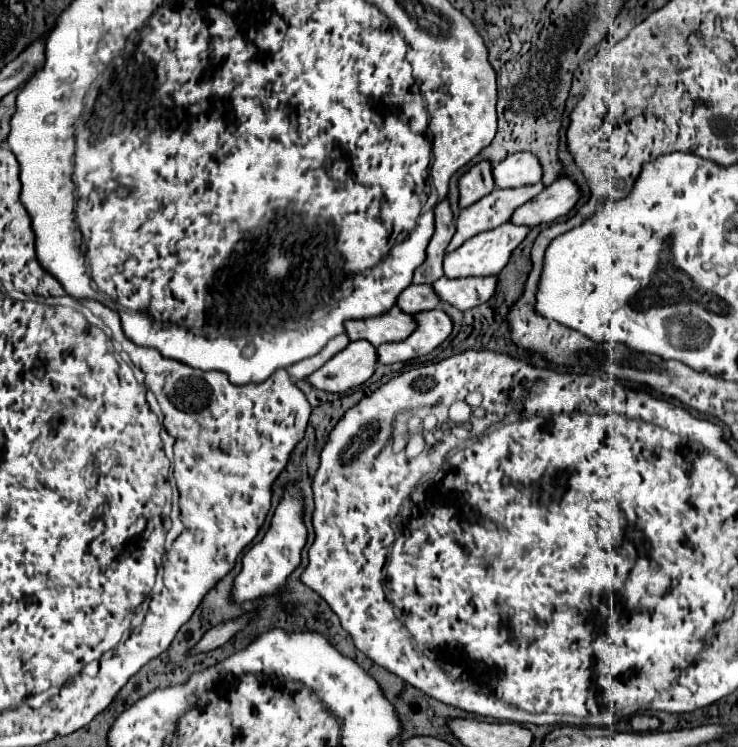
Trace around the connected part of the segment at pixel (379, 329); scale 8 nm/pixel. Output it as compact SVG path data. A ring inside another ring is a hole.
M397 305L387 315L379 315L375 319L359 319L359 321L353 319L345 323L351 341L367 339L375 347L379 347L381 343L407 339L411 331L415 331L415 327L417 327L415 315L407 315Z

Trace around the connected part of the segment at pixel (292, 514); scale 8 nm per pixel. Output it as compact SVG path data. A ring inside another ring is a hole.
M291 485L285 489L283 501L277 505L271 527L265 537L245 553L243 569L235 579L233 599L237 603L243 603L245 599L257 599L263 595L279 593L291 571L295 571L295 567L301 563L301 549L305 541L307 529L303 525L303 495L297 485Z

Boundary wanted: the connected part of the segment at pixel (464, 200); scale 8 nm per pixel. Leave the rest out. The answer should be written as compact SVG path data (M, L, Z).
M481 161L477 165L473 165L461 179L459 179L459 191L461 191L461 199L459 205L461 207L469 207L475 201L479 201L481 197L489 195L495 189L495 179L491 175L491 163Z

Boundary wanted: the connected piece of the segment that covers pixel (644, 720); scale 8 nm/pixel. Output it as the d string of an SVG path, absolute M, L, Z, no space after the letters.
M635 715L631 719L631 727L633 731L655 731L661 727L661 721L653 715Z

